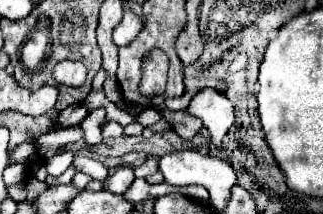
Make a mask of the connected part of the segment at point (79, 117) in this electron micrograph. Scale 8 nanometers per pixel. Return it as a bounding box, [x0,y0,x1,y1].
[57,103,89,129]

